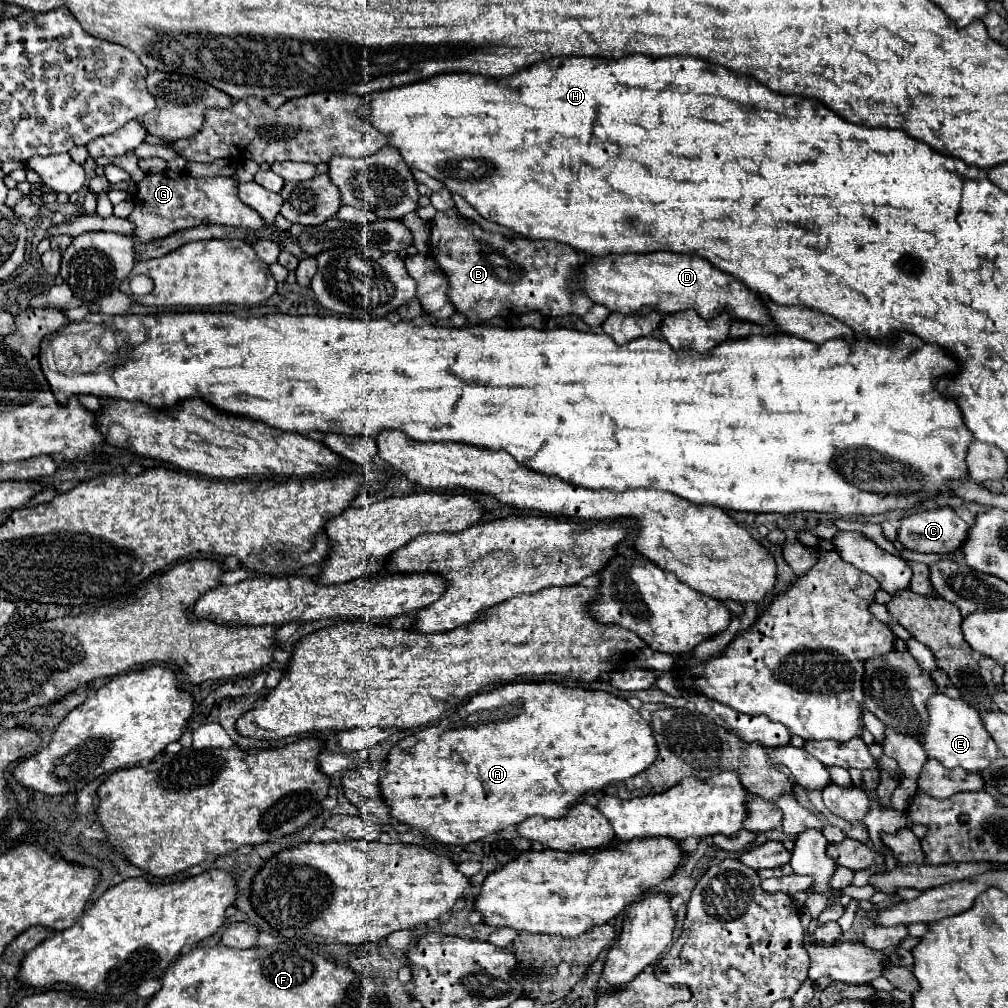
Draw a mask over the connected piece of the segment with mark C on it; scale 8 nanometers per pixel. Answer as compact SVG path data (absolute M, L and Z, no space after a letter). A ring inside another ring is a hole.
M933 508L933 510L923 510L915 512L911 516L905 516L901 520L901 526L897 530L897 540L913 552L957 552L961 548L961 542L967 538L969 524L965 524L951 508Z

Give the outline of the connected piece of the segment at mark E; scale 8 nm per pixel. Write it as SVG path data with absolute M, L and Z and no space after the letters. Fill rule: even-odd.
M935 692L927 700L927 712L929 712L929 726L919 736L919 744L923 744L929 758L939 760L947 768L963 766L969 772L979 772L989 766L991 760L997 758L997 746L989 732L983 726L983 720L979 718L977 710L973 710L963 700L953 700L941 692Z

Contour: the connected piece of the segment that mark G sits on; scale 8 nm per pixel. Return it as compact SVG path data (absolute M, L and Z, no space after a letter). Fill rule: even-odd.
M171 170L159 174L147 174L139 184L133 196L135 210L129 220L137 226L135 234L141 242L151 242L165 238L177 230L201 226L201 224L219 224L231 228L249 228L261 230L263 220L253 208L241 204L237 196L235 178L191 178L189 174L175 174Z

